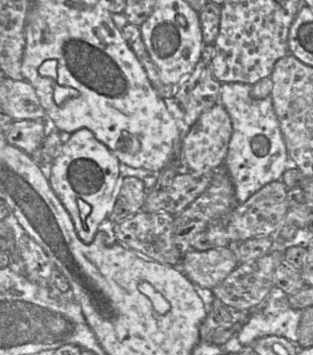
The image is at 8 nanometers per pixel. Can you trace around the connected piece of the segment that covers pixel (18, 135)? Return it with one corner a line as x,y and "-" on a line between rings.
16,120
6,136
7,142
31,155
42,146
47,133
47,126
43,121

